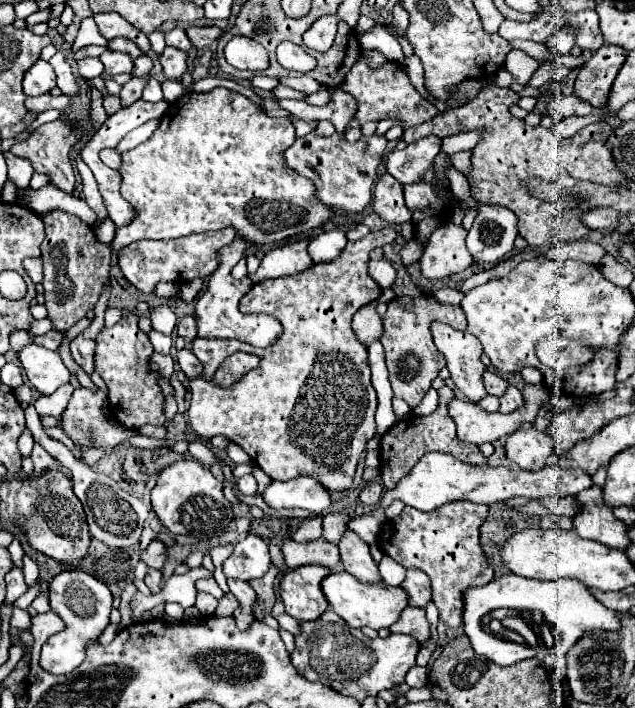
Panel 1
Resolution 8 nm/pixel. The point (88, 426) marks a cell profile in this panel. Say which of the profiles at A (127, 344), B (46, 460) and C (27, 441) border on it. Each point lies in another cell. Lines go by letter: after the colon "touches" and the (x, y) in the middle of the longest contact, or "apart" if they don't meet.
A: touches (122, 424)
B: apart
C: apart

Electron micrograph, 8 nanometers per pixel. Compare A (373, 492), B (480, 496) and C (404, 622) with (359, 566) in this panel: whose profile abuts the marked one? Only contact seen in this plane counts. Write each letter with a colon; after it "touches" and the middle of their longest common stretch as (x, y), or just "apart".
A: apart
B: touches (360, 537)
C: apart

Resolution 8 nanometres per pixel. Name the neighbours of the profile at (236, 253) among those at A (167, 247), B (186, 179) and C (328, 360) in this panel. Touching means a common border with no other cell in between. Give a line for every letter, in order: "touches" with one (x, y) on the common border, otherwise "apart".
A: touches (219, 258)
B: touches (244, 239)
C: touches (249, 314)

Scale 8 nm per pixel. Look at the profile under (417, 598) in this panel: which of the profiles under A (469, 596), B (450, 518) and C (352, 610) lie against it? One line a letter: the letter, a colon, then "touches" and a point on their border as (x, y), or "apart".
A: apart
B: touches (428, 578)
C: touches (405, 593)

